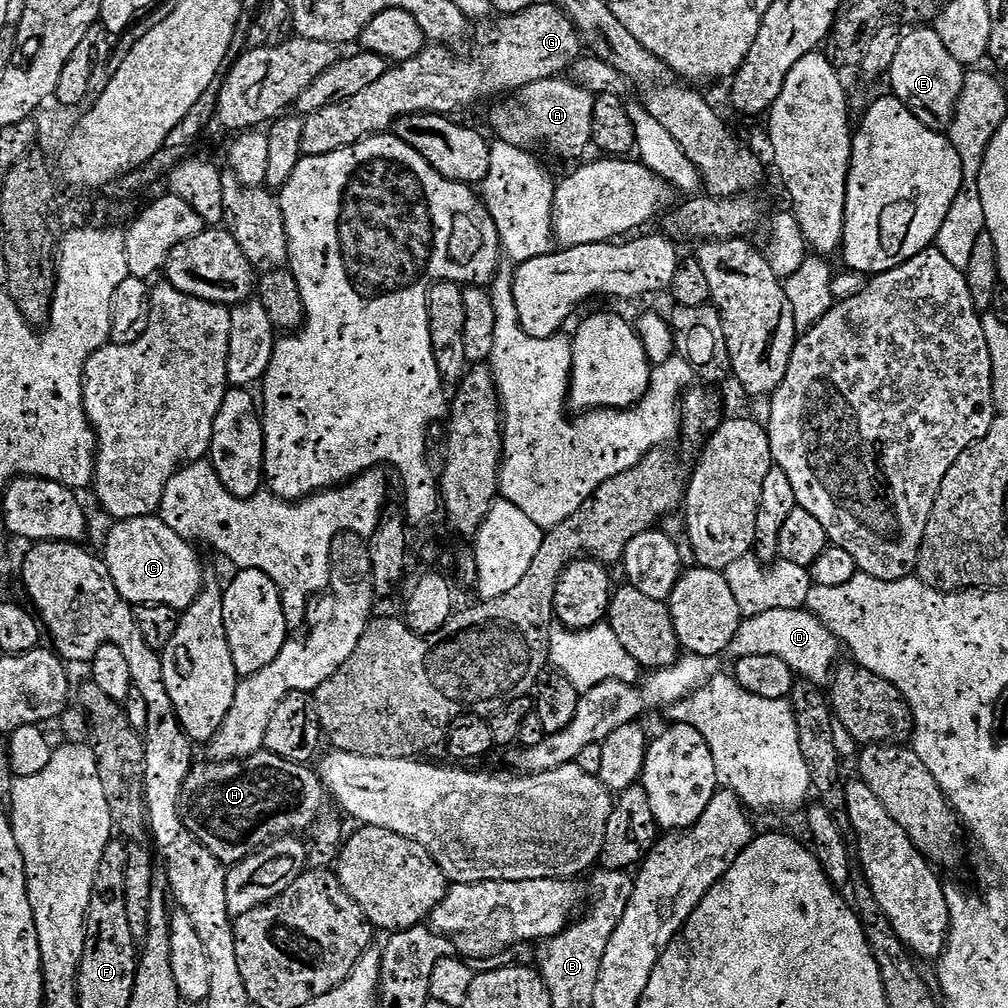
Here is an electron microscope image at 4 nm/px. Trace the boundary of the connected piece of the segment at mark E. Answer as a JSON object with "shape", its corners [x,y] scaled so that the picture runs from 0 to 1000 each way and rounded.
{"shape":[[[909,26],[894,35],[891,55],[880,78],[885,79],[884,94],[896,101],[916,123],[928,131],[939,132],[954,93],[957,74],[957,64],[952,63],[942,50],[938,50],[928,27]]]}

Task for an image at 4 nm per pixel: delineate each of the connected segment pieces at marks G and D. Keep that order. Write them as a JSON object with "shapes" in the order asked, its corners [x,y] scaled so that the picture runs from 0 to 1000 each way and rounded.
{"shapes":[[[[529,2],[522,10],[513,12],[511,16],[500,16],[497,19],[497,24],[492,24],[489,28],[480,28],[473,34],[472,40],[476,45],[469,50],[465,56],[455,56],[454,53],[448,52],[447,47],[434,44],[432,42],[426,43],[414,56],[406,60],[396,61],[392,65],[386,66],[383,73],[379,73],[379,77],[375,77],[375,81],[370,81],[366,87],[359,89],[356,93],[351,93],[351,97],[347,97],[343,101],[335,101],[332,105],[323,105],[319,109],[312,109],[312,113],[301,116],[302,129],[300,131],[300,149],[303,155],[318,155],[319,153],[327,153],[331,149],[339,149],[343,145],[351,145],[355,141],[359,141],[364,135],[376,135],[384,132],[386,128],[394,123],[400,115],[410,115],[416,111],[423,111],[426,113],[452,113],[455,107],[464,107],[476,94],[480,95],[494,95],[498,91],[500,93],[508,93],[517,87],[526,85],[530,81],[538,81],[539,79],[546,79],[555,76],[557,73],[563,72],[566,68],[567,63],[575,59],[577,55],[577,41],[575,39],[575,31],[567,25],[567,19],[556,9],[551,2],[544,2],[544,4],[536,4],[536,2]]],[[[798,603],[788,605],[760,605],[760,609],[735,614],[732,629],[722,643],[721,650],[727,656],[744,649],[768,649],[779,655],[795,676],[817,681],[824,676],[827,664],[834,654],[835,637],[807,607]]]]}

